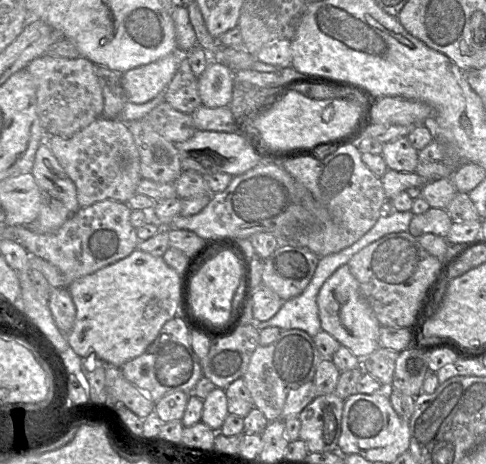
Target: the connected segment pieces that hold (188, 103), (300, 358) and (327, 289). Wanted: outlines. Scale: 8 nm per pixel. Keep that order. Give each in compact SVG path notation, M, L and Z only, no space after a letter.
M185 56L165 89L164 101L185 114L192 114L202 105L198 91L198 77L194 75Z
M299 329L281 330L270 345L259 345L255 349L241 378L250 392L254 407L270 422L280 418L289 391L313 380L321 360L312 337L306 332Z
M348 264L339 267L322 285L317 296L318 314L323 331L333 336L360 359L379 346L380 323L369 303L362 296Z

